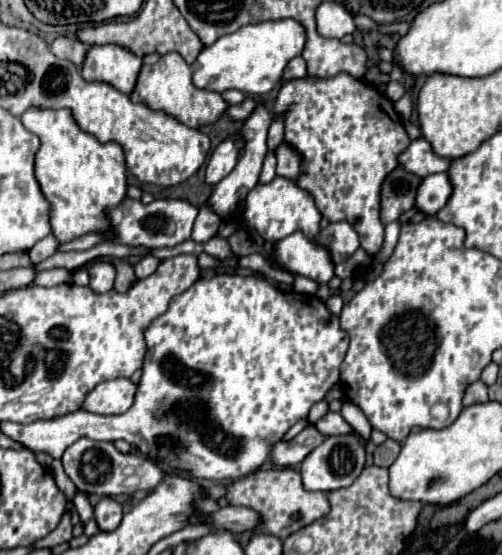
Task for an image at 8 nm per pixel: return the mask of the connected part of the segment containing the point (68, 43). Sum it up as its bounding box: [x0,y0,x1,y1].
[50,37,86,67]

